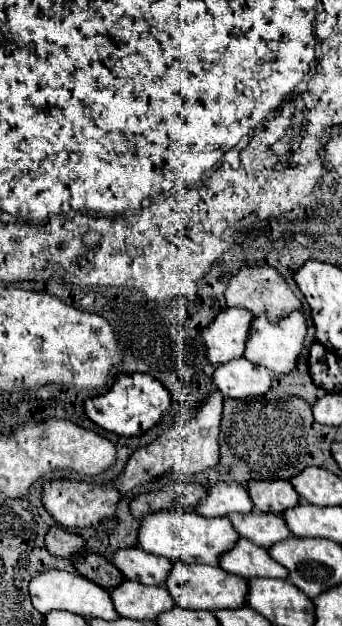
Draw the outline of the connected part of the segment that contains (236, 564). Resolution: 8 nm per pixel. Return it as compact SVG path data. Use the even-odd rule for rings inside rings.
M240 538L236 546L220 556L220 568L242 578L286 578L288 570L268 556L268 550Z

